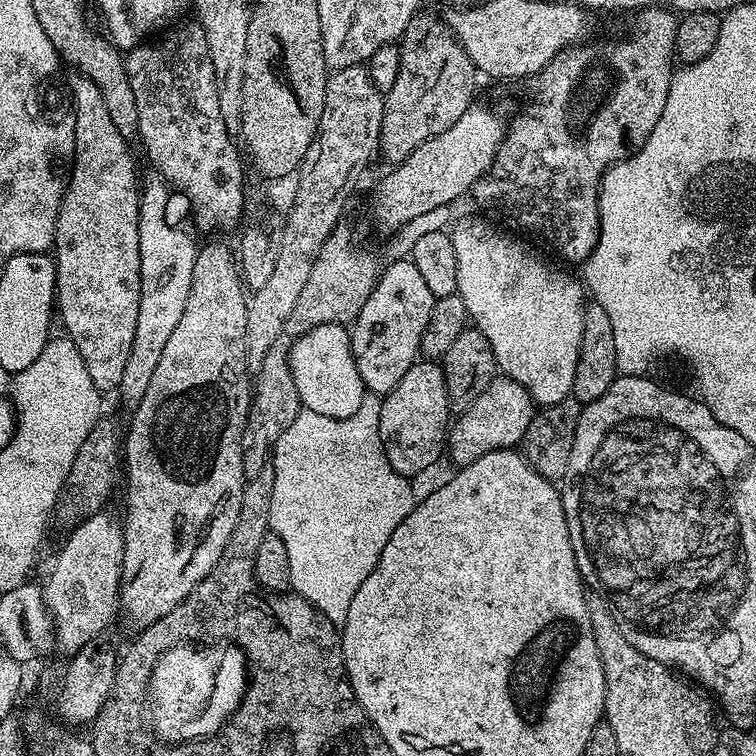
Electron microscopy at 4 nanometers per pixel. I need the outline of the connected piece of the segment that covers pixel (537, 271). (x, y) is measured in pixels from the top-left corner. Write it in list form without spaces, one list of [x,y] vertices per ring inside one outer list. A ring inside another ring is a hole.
[[[464,216],[451,225],[454,254],[458,257],[456,291],[466,302],[469,321],[490,342],[497,369],[517,380],[537,405],[557,404],[572,396],[582,346],[586,292],[577,277],[576,281],[551,268],[523,244],[523,239],[500,228],[476,216]]]

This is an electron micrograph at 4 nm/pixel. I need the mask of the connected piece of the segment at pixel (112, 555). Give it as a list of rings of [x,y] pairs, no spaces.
[[[108,510],[93,512],[68,536],[60,548],[48,581],[43,581],[44,601],[52,614],[54,644],[57,649],[75,654],[96,640],[118,616],[120,579],[124,565],[124,529]]]

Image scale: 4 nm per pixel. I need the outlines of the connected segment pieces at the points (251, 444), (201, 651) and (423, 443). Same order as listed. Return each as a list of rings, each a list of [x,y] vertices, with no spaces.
[[[285,332],[278,334],[262,363],[256,369],[247,422],[244,424],[242,442],[242,466],[245,479],[252,479],[267,467],[273,446],[286,427],[294,420],[302,405],[294,386],[293,374],[289,368],[289,350],[293,342]]]
[[[185,642],[167,649],[148,678],[146,700],[150,708],[152,704],[151,727],[168,742],[199,740],[215,734],[236,711],[248,687],[250,669],[243,649],[191,646]]]
[[[417,359],[410,370],[402,374],[402,382],[398,382],[380,402],[378,430],[386,458],[398,474],[415,478],[419,472],[434,467],[440,455],[445,455],[450,431],[448,412],[450,405],[443,367],[435,360]]]

